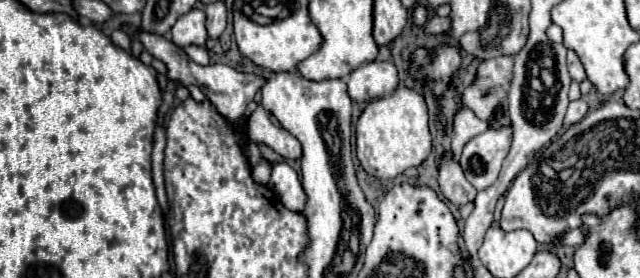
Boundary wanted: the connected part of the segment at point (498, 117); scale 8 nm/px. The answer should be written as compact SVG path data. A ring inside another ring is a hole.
M501 105L501 107L495 107L495 111L493 111L493 115L489 117L491 119L491 129L497 129L497 127L511 127L513 123L511 123L511 119L509 119L509 115L507 115L507 109L505 109L505 105Z

